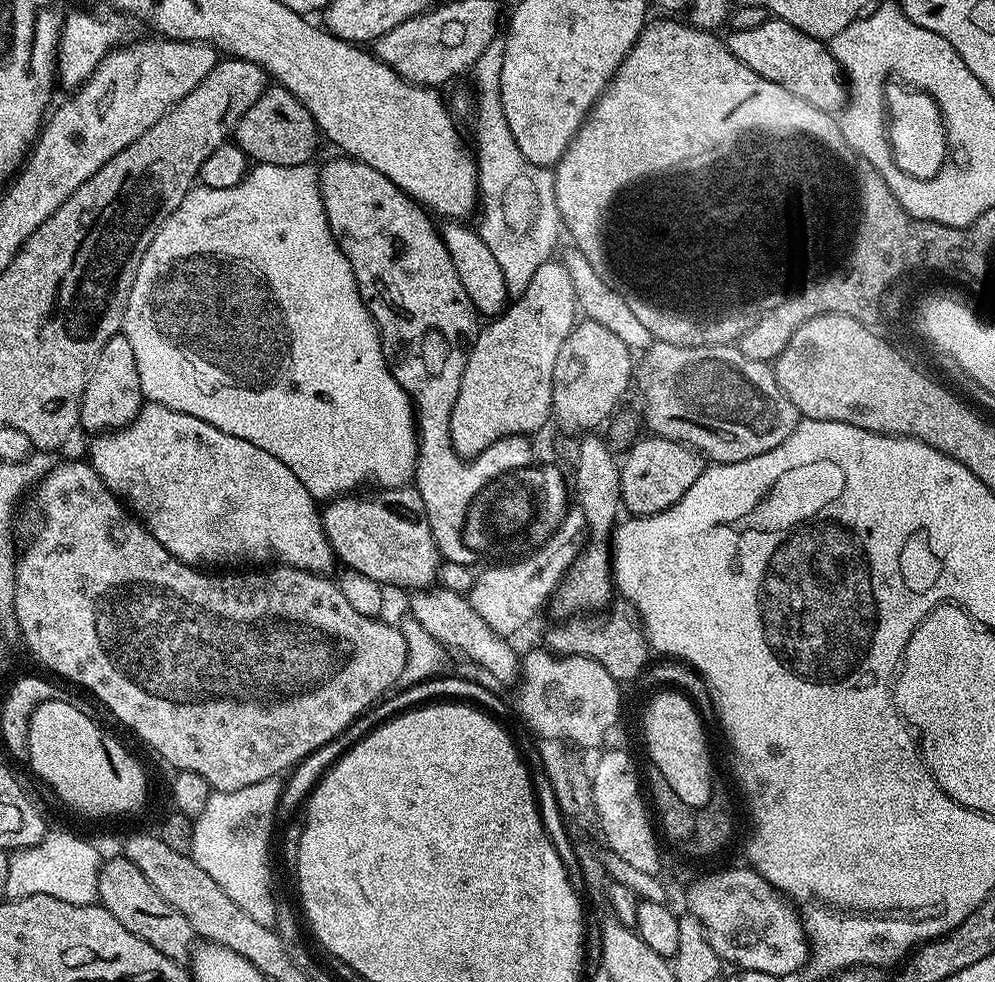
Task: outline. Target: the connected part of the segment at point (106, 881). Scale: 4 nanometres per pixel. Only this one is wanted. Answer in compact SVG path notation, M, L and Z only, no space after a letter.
M116 854L113 860L105 859L101 863L98 900L107 912L122 922L122 926L126 926L126 930L130 930L130 934L138 934L138 938L150 942L150 946L166 954L166 958L184 962L191 957L194 933L190 922L186 922L186 918L178 914L178 910L174 910L174 906L170 906L158 890L154 890L154 886L150 886L150 882L146 882L146 874L142 874L142 870L138 870L138 866L134 866L134 862L127 860L123 854Z

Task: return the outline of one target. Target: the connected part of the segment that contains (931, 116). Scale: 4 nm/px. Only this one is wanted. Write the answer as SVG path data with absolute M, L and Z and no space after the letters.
M898 82L885 87L885 109L889 121L892 157L900 170L911 177L929 180L945 167L948 149L943 133L938 130L944 125L937 104L925 92L910 89Z

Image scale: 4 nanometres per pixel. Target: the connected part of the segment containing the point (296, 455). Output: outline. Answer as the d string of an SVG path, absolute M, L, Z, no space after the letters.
M311 163L299 164L298 166L256 164L249 171L248 175L244 177L244 180L238 182L238 186L230 186L226 190L214 190L213 188L203 186L191 188L186 194L186 198L182 198L182 206L178 206L178 210L174 210L174 214L170 214L166 218L166 222L158 230L158 234L154 234L154 242L150 242L146 254L142 254L142 262L138 266L138 274L134 278L134 286L130 290L122 334L128 339L130 346L134 349L134 359L138 361L138 382L142 382L145 401L161 404L170 410L178 410L182 414L190 414L194 418L202 418L202 422L210 422L210 426L214 426L226 434L234 434L234 438L242 438L246 442L254 442L254 446L258 446L258 450L266 450L266 454L274 454L274 458L278 458L278 462L282 462L282 466L290 466L290 470L294 470L294 478L298 478L298 482L302 482L302 486L306 486L306 490L310 490L310 494L317 502L327 502L333 498L339 498L351 493L355 489L352 487L362 480L377 480L381 489L402 488L411 485L416 474L418 425L412 399L406 394L406 390L402 390L402 386L388 369L388 363L380 345L380 331L376 329L374 318L368 312L368 305L362 302L360 285L357 284L354 278L350 262L342 254L342 250L330 230L330 222L326 218L326 210L322 202L322 194L320 193L320 178L317 169L315 167L312 169L312 167Z

